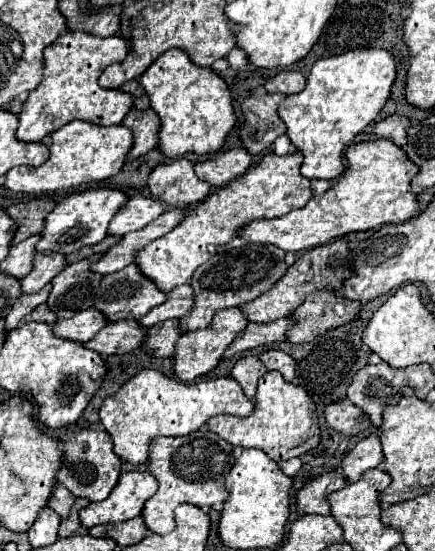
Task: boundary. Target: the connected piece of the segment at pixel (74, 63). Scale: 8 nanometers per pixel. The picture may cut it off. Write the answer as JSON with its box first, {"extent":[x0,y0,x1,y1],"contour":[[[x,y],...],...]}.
{"extent":[17,31,133,143],"contour":[[[67,31],[45,49],[45,77],[37,89],[33,89],[19,113],[17,137],[25,143],[45,141],[53,131],[65,123],[81,119],[97,125],[119,125],[133,107],[133,95],[121,89],[103,89],[99,75],[111,63],[123,61],[129,51],[125,37],[97,37],[83,31]]]}

